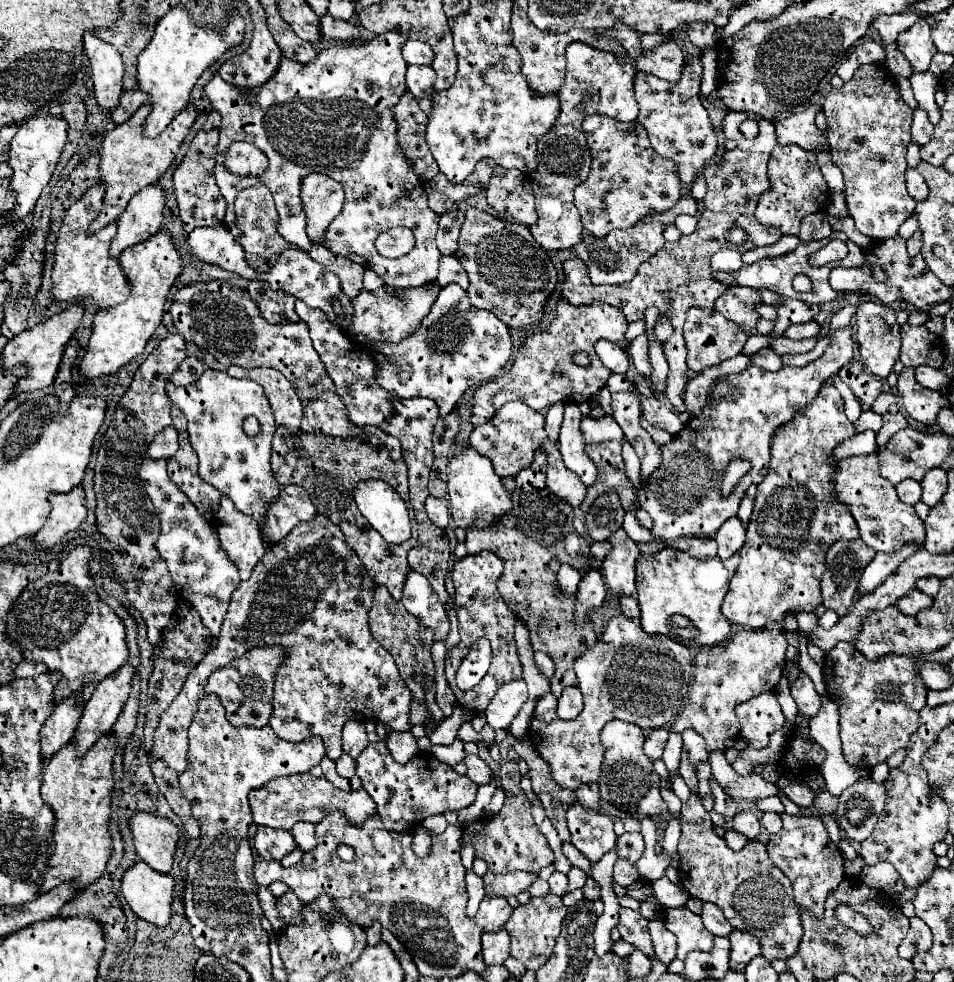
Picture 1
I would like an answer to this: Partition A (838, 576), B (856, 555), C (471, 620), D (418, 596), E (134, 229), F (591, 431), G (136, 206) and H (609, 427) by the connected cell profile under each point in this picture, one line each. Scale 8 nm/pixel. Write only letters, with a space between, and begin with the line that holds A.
A B
C
D
E G
F H

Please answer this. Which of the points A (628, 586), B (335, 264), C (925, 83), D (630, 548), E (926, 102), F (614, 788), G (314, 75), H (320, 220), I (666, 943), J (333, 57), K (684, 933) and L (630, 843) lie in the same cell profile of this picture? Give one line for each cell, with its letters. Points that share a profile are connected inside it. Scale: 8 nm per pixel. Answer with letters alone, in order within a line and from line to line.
A D
B
C E
F
G J
H
I
K
L

